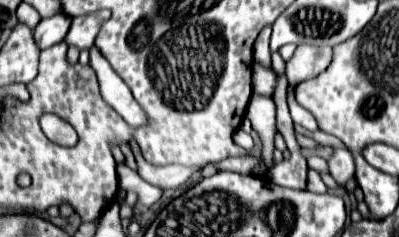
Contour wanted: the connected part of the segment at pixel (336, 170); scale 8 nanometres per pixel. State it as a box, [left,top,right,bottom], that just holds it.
[327,148,355,186]

